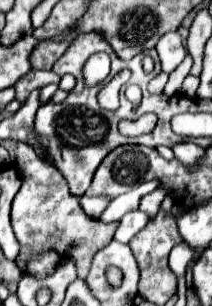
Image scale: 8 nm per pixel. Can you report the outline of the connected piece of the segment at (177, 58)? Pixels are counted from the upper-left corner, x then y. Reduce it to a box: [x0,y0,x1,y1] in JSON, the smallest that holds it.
[156,32,186,72]

